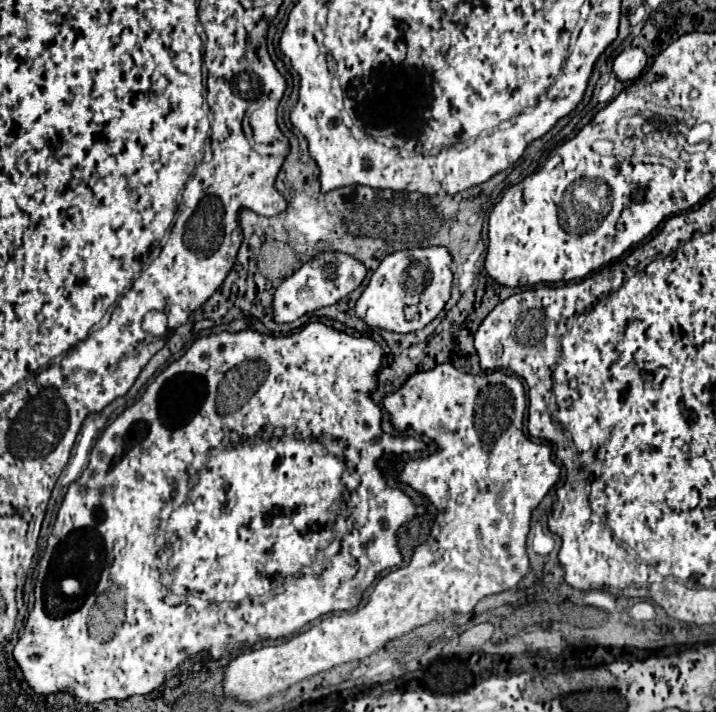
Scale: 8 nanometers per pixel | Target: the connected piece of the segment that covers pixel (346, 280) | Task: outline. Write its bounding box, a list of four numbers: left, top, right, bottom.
[274,251,366,323]

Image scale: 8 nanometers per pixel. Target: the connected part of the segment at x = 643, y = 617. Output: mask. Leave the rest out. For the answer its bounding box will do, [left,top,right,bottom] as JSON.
[630,601,656,621]

